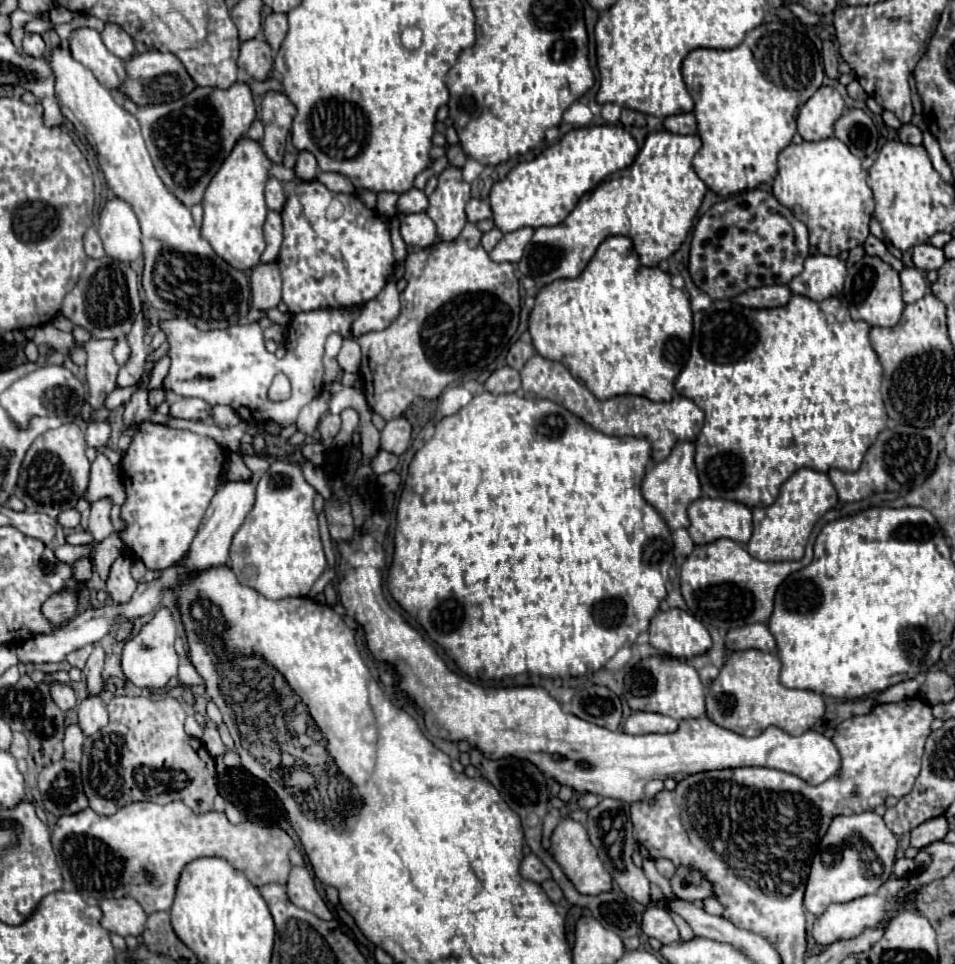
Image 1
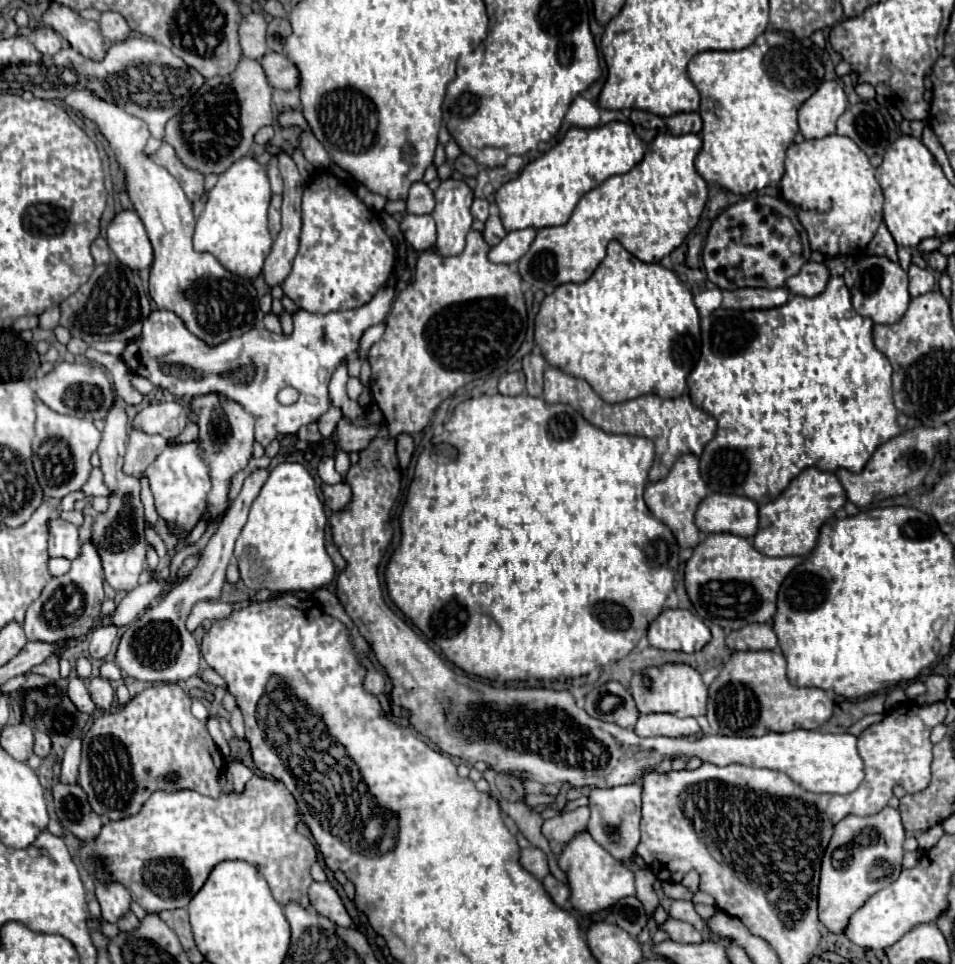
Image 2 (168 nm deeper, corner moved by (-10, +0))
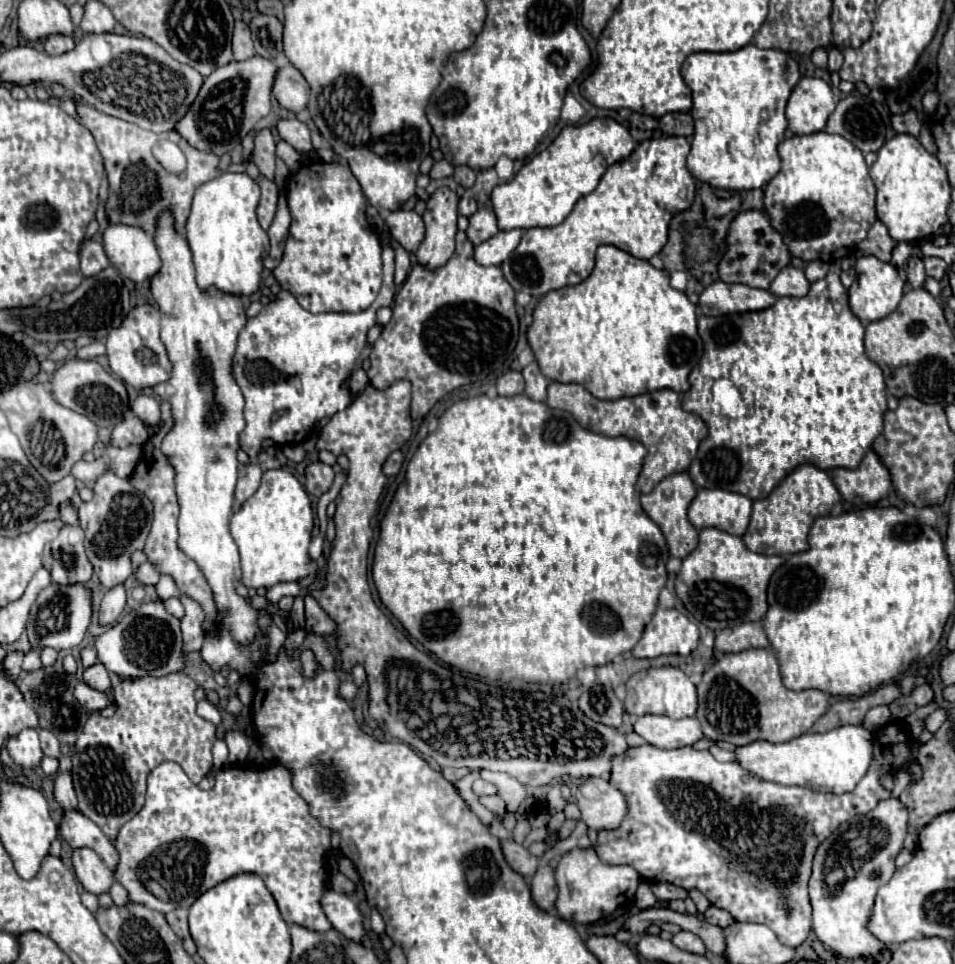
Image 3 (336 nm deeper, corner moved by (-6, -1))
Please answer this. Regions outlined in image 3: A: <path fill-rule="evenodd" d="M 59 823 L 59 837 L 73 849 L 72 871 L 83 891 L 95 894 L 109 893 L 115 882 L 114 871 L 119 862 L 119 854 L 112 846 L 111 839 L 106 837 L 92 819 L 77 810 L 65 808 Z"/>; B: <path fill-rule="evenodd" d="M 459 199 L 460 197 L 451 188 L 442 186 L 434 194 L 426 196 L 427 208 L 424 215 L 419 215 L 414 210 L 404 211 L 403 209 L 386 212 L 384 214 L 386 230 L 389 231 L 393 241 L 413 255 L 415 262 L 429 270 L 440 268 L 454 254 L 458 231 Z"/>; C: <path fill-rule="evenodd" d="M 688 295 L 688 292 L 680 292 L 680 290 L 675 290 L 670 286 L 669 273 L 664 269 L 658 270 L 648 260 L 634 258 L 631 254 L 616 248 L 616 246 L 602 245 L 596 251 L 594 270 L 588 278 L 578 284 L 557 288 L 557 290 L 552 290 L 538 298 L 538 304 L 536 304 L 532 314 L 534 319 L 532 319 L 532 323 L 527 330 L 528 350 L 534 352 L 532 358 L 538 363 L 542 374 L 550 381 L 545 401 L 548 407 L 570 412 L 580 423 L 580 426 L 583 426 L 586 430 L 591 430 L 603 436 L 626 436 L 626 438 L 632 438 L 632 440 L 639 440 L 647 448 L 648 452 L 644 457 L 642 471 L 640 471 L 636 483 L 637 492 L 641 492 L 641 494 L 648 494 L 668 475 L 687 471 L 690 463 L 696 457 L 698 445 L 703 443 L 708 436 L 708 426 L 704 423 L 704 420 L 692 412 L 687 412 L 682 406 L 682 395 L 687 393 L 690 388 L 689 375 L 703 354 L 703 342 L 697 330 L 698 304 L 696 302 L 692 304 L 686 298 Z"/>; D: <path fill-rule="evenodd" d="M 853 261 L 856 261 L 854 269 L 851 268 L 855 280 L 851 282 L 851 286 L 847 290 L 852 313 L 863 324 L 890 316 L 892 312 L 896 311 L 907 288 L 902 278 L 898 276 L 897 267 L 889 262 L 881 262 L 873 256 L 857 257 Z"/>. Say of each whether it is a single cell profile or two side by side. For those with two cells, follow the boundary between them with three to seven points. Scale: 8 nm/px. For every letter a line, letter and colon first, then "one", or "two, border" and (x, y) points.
A: two, border (73, 849), (90, 847), (113, 871)
B: two, border (421, 215), (424, 225), (424, 236), (416, 251), (412, 254)
C: two, border (550, 381), (579, 382), (596, 397), (609, 400), (662, 388), (673, 389), (682, 394)
D: one

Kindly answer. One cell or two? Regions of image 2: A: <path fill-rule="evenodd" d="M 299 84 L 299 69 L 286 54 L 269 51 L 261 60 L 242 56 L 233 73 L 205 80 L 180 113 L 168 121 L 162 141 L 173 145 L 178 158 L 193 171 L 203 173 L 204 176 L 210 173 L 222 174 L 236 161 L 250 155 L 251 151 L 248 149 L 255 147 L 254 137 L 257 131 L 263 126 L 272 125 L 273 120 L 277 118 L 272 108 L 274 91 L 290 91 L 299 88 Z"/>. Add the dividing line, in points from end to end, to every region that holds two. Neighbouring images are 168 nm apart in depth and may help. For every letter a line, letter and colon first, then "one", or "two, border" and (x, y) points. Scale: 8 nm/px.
A: two, border (260, 60), (259, 62), (265, 72), (265, 77), (274, 90)

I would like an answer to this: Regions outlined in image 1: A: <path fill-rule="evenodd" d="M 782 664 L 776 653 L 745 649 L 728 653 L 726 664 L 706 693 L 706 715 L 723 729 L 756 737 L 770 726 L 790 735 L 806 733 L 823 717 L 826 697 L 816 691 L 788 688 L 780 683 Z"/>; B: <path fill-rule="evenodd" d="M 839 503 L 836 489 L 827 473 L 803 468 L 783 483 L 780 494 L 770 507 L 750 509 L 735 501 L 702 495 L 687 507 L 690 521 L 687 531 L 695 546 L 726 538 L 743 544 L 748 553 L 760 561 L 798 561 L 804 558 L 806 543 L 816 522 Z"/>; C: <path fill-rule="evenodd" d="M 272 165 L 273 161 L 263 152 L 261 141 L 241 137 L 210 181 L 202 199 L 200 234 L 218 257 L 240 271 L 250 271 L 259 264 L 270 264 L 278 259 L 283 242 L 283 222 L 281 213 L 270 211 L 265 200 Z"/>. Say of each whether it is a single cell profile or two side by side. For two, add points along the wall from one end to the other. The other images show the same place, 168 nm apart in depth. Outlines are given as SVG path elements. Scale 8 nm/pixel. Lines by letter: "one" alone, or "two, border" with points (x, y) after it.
A: one
B: two, border (751, 509), (751, 537), (744, 545)
C: two, border (269, 210), (263, 225), (265, 246), (259, 258), (261, 263)

